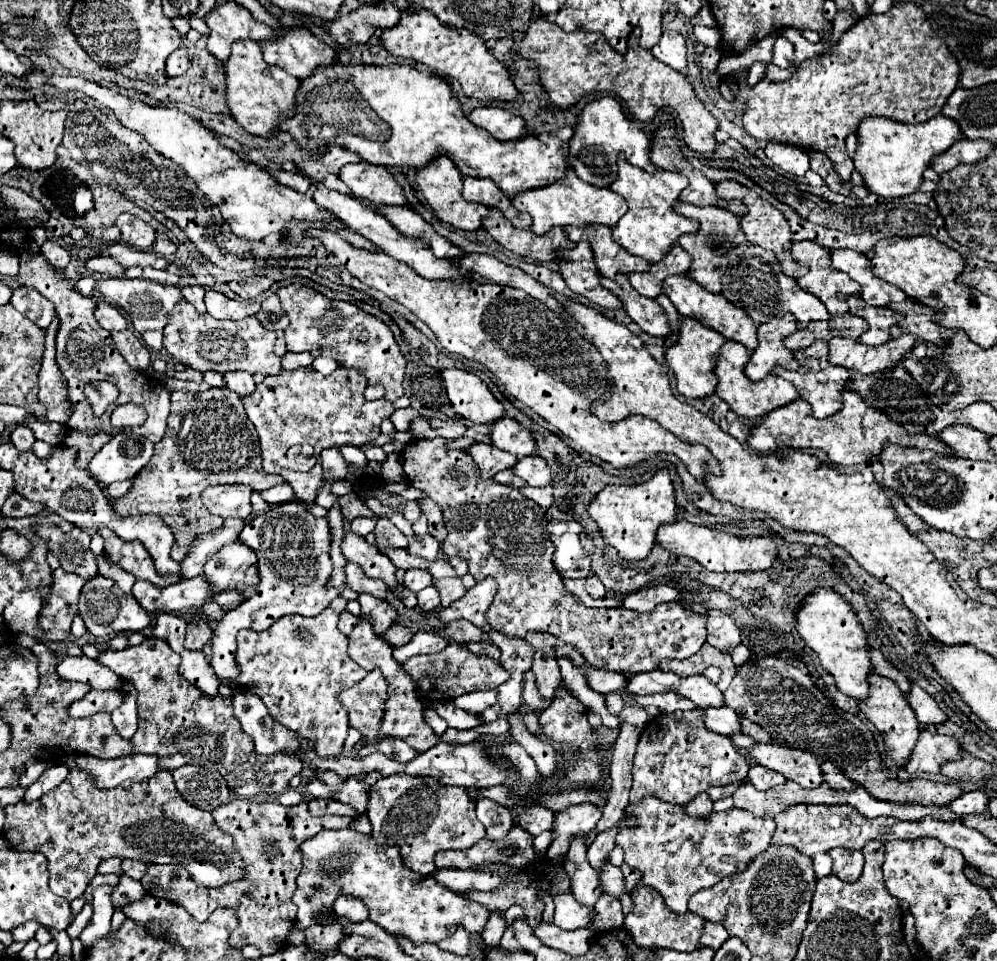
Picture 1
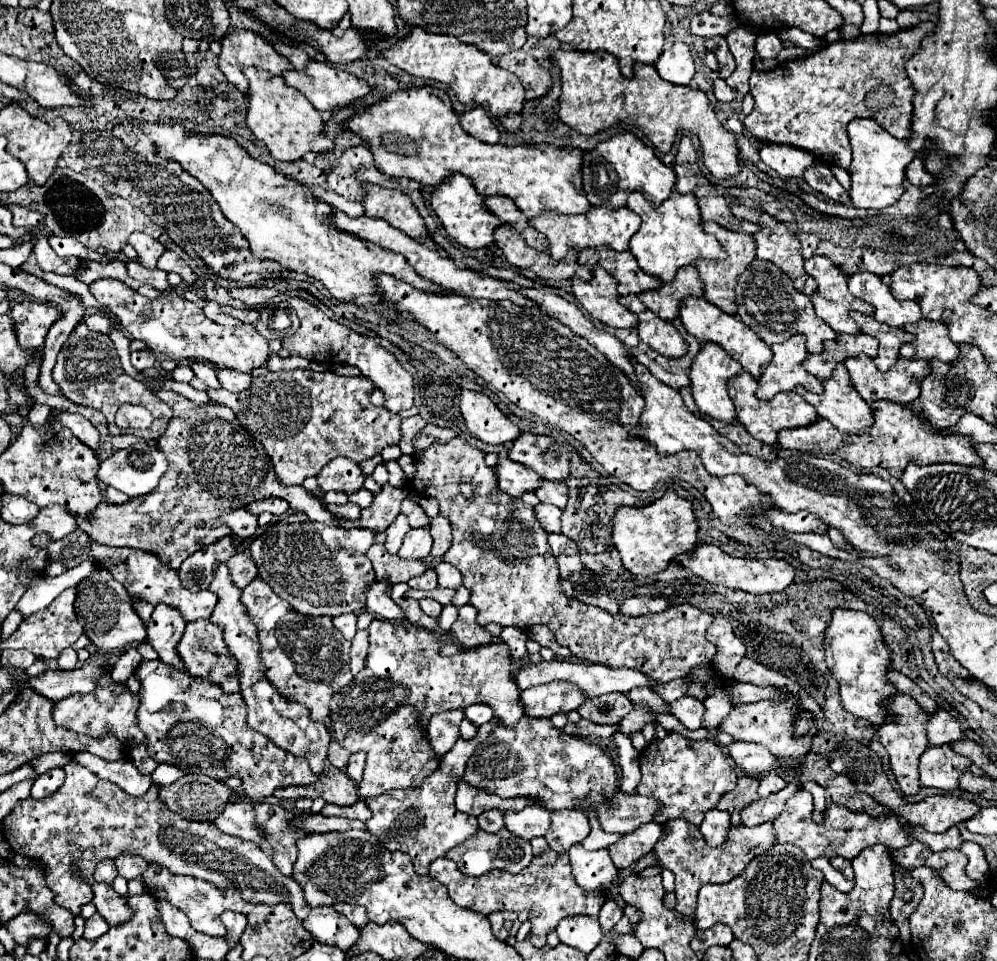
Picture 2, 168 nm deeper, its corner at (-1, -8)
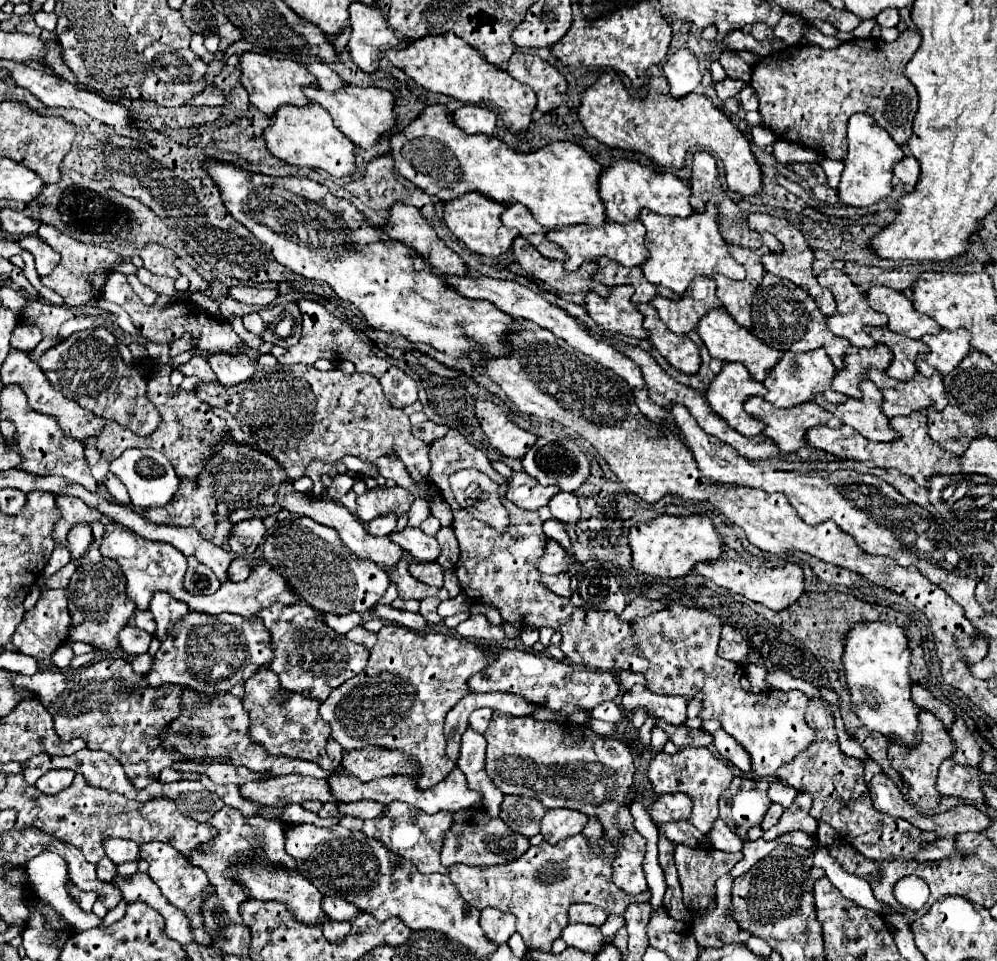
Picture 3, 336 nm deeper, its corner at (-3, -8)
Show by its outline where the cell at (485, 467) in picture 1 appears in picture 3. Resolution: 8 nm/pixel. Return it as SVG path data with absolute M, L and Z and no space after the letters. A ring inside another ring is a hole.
M514 471L512 479L508 481L506 497L522 509L538 509L542 505L548 505L550 497L556 495L558 491L560 491L558 487L540 485L524 471Z

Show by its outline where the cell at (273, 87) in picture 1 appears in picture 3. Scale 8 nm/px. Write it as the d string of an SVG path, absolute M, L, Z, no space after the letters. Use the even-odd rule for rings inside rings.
M308 103L304 107L284 105L280 111L276 111L276 115L270 117L270 121L272 123L264 129L264 141L268 151L280 161L300 167L324 169L332 177L346 177L356 169L354 143L334 127L328 111L324 111L318 103Z

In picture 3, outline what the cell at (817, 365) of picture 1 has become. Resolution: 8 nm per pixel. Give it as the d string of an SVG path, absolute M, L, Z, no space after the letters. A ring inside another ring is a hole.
M870 379L860 381L860 391L862 399L852 399L848 397L846 403L826 403L820 395L816 395L816 403L836 415L842 423L854 427L860 435L864 435L870 441L892 441L896 439L896 431L890 429L888 417L880 411L882 403L882 393Z

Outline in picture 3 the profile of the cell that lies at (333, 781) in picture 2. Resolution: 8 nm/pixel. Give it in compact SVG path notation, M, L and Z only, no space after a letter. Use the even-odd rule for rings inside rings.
M286 775L286 777L264 779L264 781L248 781L240 785L240 791L246 799L270 809L270 811L260 813L266 819L276 817L276 811L272 809L284 807L290 803L304 803L312 799L318 799L322 803L338 803L326 779L300 777L300 775Z

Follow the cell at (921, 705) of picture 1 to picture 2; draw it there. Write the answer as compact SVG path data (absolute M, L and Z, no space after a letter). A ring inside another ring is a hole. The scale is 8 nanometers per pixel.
M938 709L938 713L930 715L928 721L928 741L930 745L952 745L956 741L964 739L964 733L958 725L958 721L944 709Z

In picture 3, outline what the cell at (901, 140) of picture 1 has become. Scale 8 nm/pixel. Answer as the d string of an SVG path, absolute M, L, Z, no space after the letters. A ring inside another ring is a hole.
M856 113L848 121L848 157L838 185L840 199L850 207L870 207L892 195L892 167L904 159L902 147L866 113Z

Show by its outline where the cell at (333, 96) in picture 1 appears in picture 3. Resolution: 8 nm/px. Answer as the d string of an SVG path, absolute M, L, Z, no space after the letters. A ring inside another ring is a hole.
M440 103L428 105L426 111L422 111L404 131L390 135L390 157L396 163L396 171L412 181L416 187L420 187L426 193L434 193L442 201L456 199L464 193L478 191L484 197L498 201L502 205L508 203L522 203L530 209L532 217L548 231L554 227L566 227L576 223L588 223L588 225L602 225L606 221L604 205L598 195L598 175L602 167L576 143L570 141L558 141L552 145L546 145L534 153L520 153L510 149L506 143L498 141L492 135L468 135L456 123L452 123L452 115L448 109Z

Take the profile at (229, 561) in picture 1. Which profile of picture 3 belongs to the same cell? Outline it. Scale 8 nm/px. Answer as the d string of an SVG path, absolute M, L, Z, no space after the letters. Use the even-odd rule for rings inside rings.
M236 557L236 559L232 561L230 569L228 569L228 575L230 575L232 581L244 581L244 579L248 579L250 571L252 571L250 561L244 559L244 557Z

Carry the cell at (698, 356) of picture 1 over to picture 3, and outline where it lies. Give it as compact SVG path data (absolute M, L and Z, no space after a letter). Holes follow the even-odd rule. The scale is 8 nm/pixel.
M724 363L724 365L722 365L722 371L714 375L714 379L710 381L710 385L708 385L708 389L706 389L706 401L708 401L710 409L712 409L718 417L722 417L734 431L738 431L738 433L744 435L744 437L754 437L754 435L758 435L758 433L764 429L764 423L758 421L758 419L754 419L754 417L750 417L750 415L744 411L742 403L744 403L744 399L750 397L750 395L764 395L764 393L766 393L764 385L758 383L758 381L754 381L754 379L748 375L748 369L746 369L742 363Z

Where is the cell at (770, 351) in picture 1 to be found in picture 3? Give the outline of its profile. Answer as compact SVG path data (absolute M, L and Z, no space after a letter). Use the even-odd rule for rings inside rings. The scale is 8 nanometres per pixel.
M814 349L814 351L808 351L808 353L790 353L790 351L786 351L784 357L778 361L778 365L772 369L772 373L764 381L764 387L768 389L764 399L770 401L776 407L792 407L792 405L804 403L810 397L820 393L830 403L844 403L846 397L830 389L830 381L832 381L834 371L836 369L834 369L834 365L828 359L828 353L824 349Z

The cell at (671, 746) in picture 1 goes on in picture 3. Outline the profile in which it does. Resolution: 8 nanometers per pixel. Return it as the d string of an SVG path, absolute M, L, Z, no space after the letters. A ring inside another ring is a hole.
M680 747L674 755L658 753L658 755L650 761L650 765L648 765L648 781L650 781L654 793L686 793L686 795L690 795L690 799L692 799L692 815L688 817L688 821L690 821L698 831L702 831L702 833L708 833L710 827L712 827L712 823L716 821L716 817L718 817L718 799L720 799L720 795L724 793L724 789L730 785L732 777L734 777L732 769L730 769L724 761L720 761L720 759L718 759L710 749L706 749L706 747Z

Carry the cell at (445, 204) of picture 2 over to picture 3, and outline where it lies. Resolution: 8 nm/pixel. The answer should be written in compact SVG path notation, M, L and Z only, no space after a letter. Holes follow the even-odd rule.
M468 193L468 195L460 195L460 199L452 199L448 203L444 203L444 221L448 225L448 229L474 253L480 255L490 255L490 257L498 257L502 253L506 253L514 241L514 237L518 235L516 229L508 229L500 223L500 213L504 211L504 205L500 203L492 203L488 199L484 199L484 195L478 193Z

